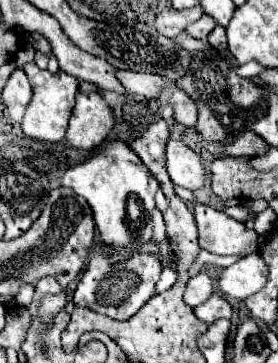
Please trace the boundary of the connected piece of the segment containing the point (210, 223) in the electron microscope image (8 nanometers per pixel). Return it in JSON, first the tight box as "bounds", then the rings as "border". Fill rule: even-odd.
{"bounds":[195,204,259,256],"border":[[[197,204],[195,222],[199,228],[199,246],[211,254],[247,256],[257,250],[259,234],[225,212]]]}

